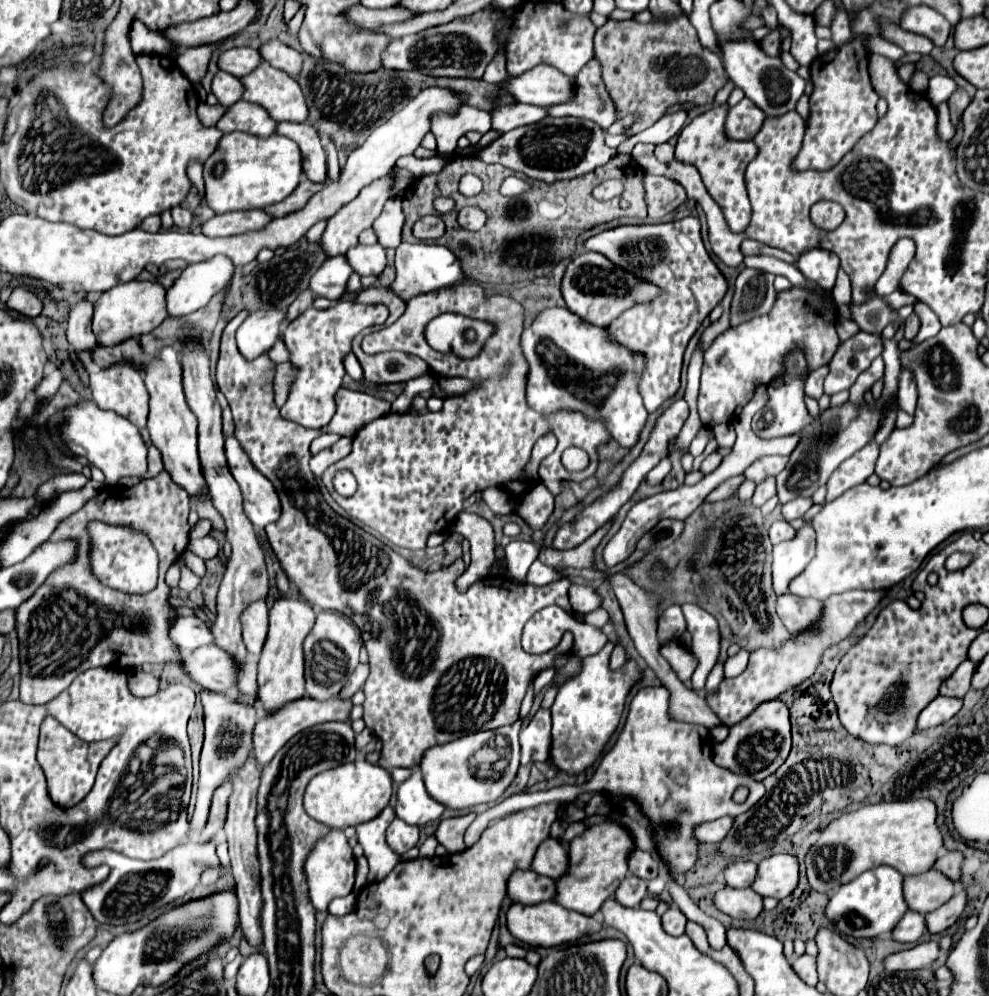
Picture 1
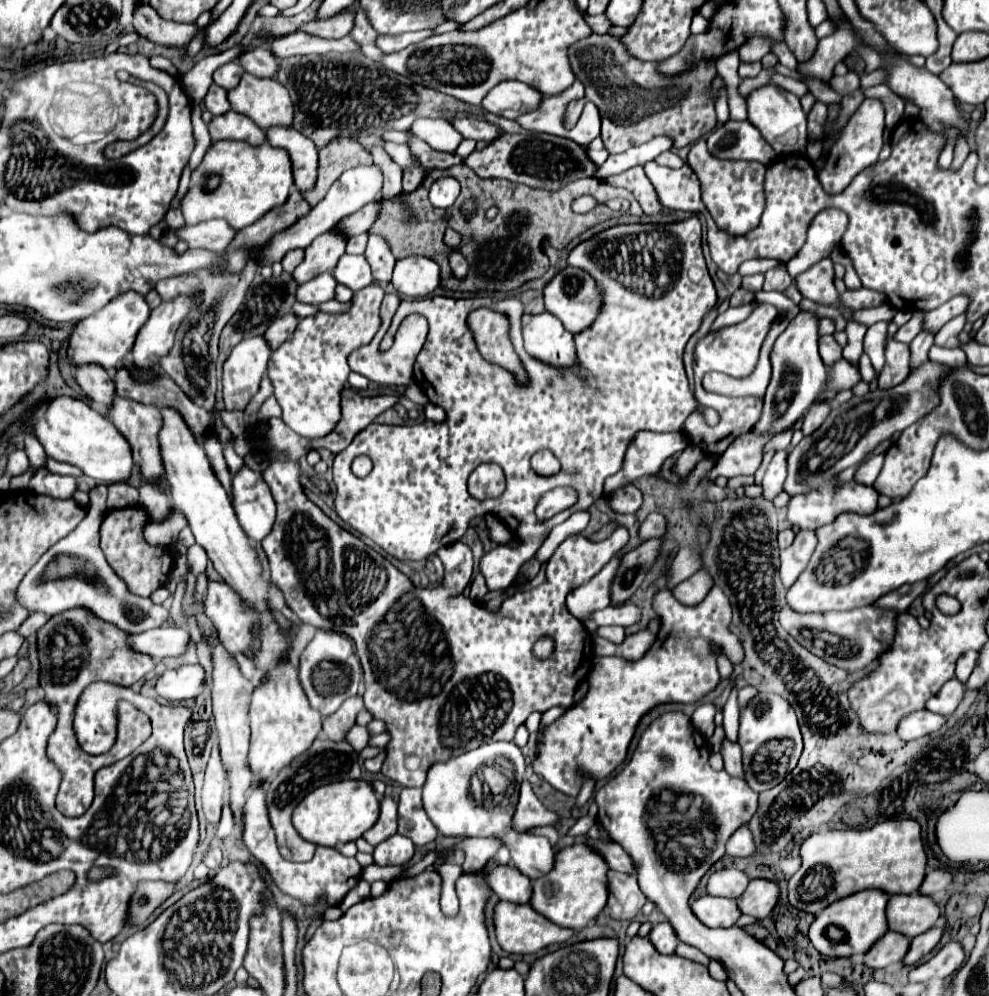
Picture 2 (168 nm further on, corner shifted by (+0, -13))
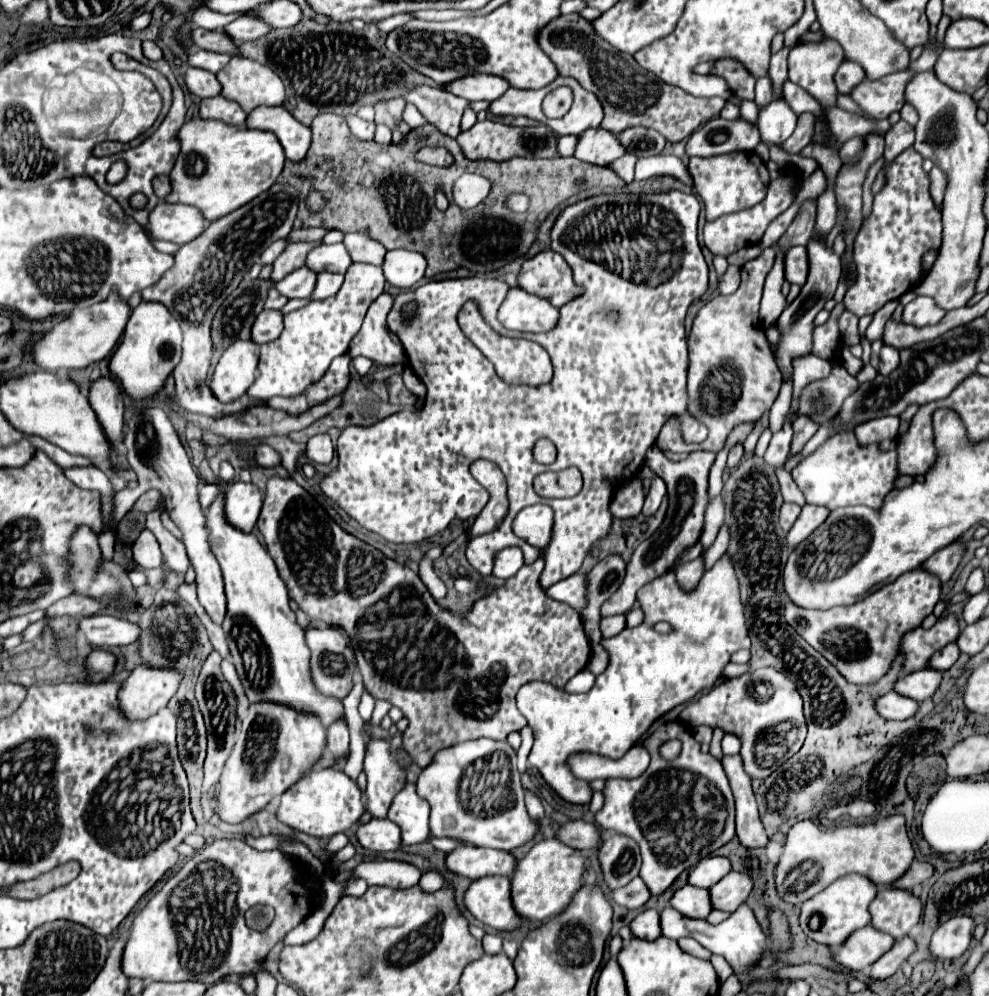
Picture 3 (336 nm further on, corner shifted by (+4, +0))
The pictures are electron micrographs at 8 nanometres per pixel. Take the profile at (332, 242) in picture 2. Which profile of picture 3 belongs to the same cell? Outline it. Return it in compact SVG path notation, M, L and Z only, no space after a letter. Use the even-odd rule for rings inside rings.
M306 242L288 244L286 250L274 260L270 280L272 280L272 282L280 282L286 274L294 272L296 268L302 268L302 266L304 266L304 260L306 260L306 254L308 254L314 246L318 246L318 244L306 244Z

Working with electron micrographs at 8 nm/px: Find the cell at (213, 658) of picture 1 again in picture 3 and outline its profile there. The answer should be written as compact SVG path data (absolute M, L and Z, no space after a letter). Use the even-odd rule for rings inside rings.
M136 666L120 684L118 708L128 720L154 716L178 690L182 674L170 668Z

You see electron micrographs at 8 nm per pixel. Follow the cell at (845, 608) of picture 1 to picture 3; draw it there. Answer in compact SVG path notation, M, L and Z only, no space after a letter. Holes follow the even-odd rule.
M956 540L954 544L948 544L946 548L940 548L934 552L934 556L930 556L924 562L924 568L936 576L940 576L942 582L948 582L948 578L952 578L952 574L956 572L960 560L966 554L966 542Z

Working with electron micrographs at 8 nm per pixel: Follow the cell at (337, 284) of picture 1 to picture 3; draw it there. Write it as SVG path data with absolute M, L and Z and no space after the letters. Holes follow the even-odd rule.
M300 268L300 270L294 270L292 274L288 274L284 280L280 280L276 284L276 290L290 300L292 298L310 298L314 284L316 284L316 272L312 272L308 268Z

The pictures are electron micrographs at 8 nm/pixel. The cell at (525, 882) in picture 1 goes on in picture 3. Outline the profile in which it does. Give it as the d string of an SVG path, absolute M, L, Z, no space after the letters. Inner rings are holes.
M458 846L446 856L446 868L470 880L478 880L492 874L512 876L514 866L516 866L516 860L512 854L494 850L494 848Z

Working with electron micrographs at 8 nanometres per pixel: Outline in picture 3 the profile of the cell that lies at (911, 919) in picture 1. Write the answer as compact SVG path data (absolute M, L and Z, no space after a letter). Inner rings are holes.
M864 926L852 932L852 936L848 936L848 940L842 946L832 950L832 960L834 964L850 972L864 972L884 952L888 952L888 948L892 948L894 942L896 940L892 936L886 936L884 932L872 926Z

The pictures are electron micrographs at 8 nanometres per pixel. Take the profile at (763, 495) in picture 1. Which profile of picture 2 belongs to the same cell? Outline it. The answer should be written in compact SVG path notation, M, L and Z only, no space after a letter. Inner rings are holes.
M776 451L774 459L770 461L764 481L762 481L762 497L772 501L778 493L782 493L782 483L786 479L786 451Z

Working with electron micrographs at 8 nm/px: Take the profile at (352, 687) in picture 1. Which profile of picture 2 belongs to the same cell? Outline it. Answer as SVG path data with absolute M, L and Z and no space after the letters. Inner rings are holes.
M354 695L354 697L350 697L348 701L344 701L342 707L340 707L336 713L332 713L330 717L324 719L322 729L324 729L326 737L330 737L332 741L344 739L344 731L348 731L348 729L354 725L356 715L358 715L358 711L360 711L362 707L364 707L364 705L362 705L362 697L360 697L360 695Z

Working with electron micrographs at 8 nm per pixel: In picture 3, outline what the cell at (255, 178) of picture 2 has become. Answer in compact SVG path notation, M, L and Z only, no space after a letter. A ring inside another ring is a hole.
M196 118L196 120L186 122L178 130L176 138L180 140L180 154L176 156L174 168L170 172L172 190L164 200L196 206L208 222L218 220L218 218L238 210L240 206L248 204L250 200L254 200L256 196L266 192L276 182L276 178L280 176L282 166L284 166L284 150L280 148L280 142L276 140L276 136L272 132L246 130L246 128L216 122L216 120Z

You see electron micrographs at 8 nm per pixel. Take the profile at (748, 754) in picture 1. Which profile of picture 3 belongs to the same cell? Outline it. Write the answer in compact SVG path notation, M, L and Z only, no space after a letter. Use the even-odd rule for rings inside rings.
M758 668L740 678L714 684L708 692L686 704L680 714L680 722L686 722L692 727L704 725L722 728L728 734L736 734L742 742L740 756L750 778L768 778L772 774L772 768L760 768L760 764L756 764L756 740L760 740L760 736L768 736L768 732L772 732L772 728L782 722L798 724L800 732L806 732L802 696L796 690L796 684L776 668Z

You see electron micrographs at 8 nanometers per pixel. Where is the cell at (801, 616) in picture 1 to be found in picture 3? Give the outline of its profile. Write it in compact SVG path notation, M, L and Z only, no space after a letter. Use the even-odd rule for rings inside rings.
M922 566L906 572L892 584L872 592L852 606L836 606L832 610L806 610L792 602L786 604L786 622L818 650L850 684L876 684L900 654L902 638L918 628L932 614L940 600L942 582L938 576L924 572Z

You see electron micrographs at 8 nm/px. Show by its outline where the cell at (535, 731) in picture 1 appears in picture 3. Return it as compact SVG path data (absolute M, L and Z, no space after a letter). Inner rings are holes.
M584 668L582 672L578 672L568 684L566 684L566 692L570 694L582 694L582 692L588 692L592 686L594 686L594 680L596 676L592 672L588 672L588 668Z

